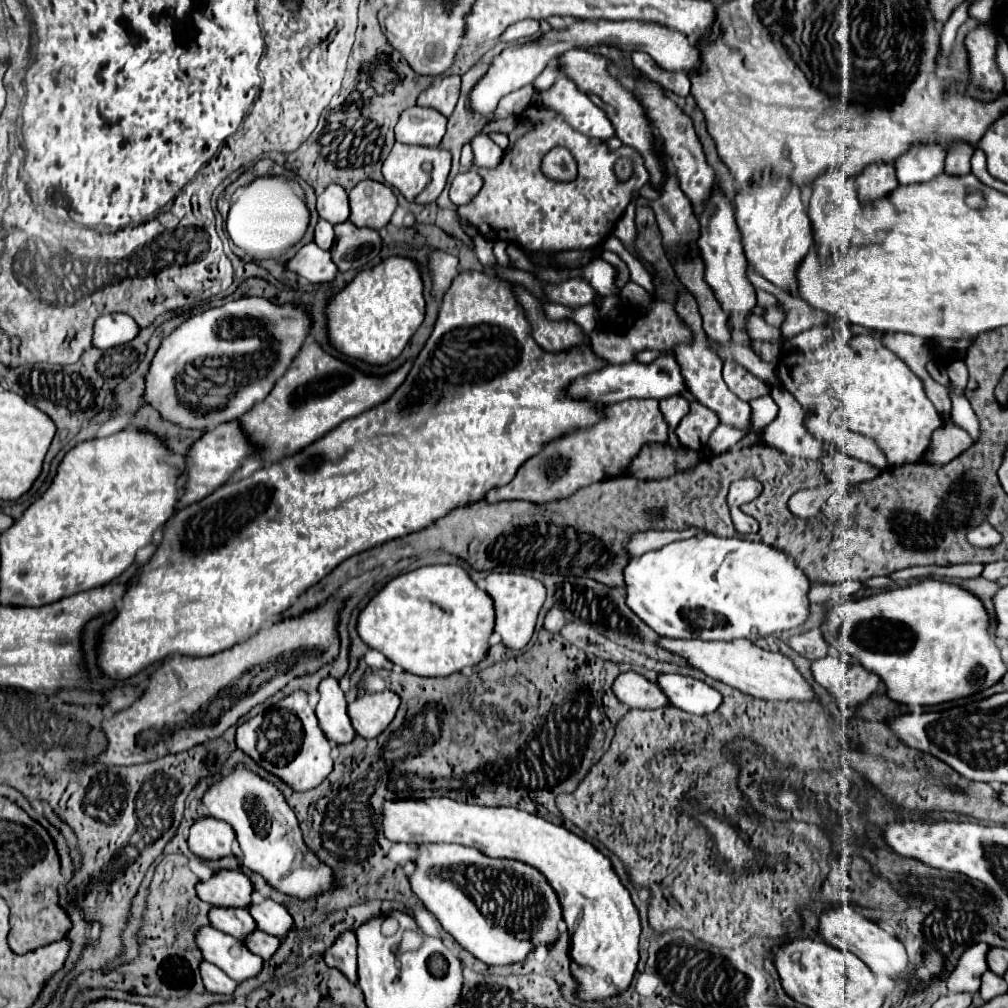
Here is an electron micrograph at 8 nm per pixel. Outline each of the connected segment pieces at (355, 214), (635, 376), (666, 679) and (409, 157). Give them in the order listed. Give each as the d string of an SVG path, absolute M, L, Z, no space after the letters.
M367 179L351 189L349 205L351 205L349 217L351 223L379 231L389 223L397 207L397 197L387 185Z
M657 357L653 363L623 363L623 365L609 365L593 375L579 377L571 387L569 393L579 399L591 399L601 403L619 403L625 399L667 399L673 395L681 395L687 391L685 377L681 375L681 367L673 357Z
M661 673L657 685L667 695L671 705L693 715L711 713L721 705L721 693L693 677Z
M395 143L387 159L383 161L383 177L387 183L397 187L407 201L415 203L433 203L447 181L451 169L451 153L439 147L419 147L419 145L403 145Z

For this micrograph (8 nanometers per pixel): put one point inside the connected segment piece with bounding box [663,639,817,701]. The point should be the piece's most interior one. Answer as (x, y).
(766, 675)

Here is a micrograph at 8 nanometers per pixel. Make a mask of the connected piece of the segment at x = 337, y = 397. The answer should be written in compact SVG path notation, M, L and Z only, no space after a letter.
M309 339L299 351L299 357L291 363L291 369L287 369L287 373L275 383L275 389L263 399L261 405L255 405L239 421L243 421L243 429L247 429L255 441L263 441L263 445L267 445L263 455L275 463L279 461L281 449L301 449L303 445L323 437L341 421L357 417L367 407L371 409L383 403L405 381L411 365L413 361L409 359L399 369L383 377L375 377L329 355L317 341Z

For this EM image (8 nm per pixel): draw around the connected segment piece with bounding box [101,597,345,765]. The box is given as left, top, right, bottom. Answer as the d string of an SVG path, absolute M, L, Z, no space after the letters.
M331 597L299 617L275 621L271 627L261 629L245 643L227 651L209 657L173 655L163 661L151 675L147 693L131 709L123 709L103 721L109 747L101 761L107 765L147 763L221 737L241 715L283 689L291 679L313 673L313 665L321 669L335 661L341 645L337 627L343 607L343 599Z

